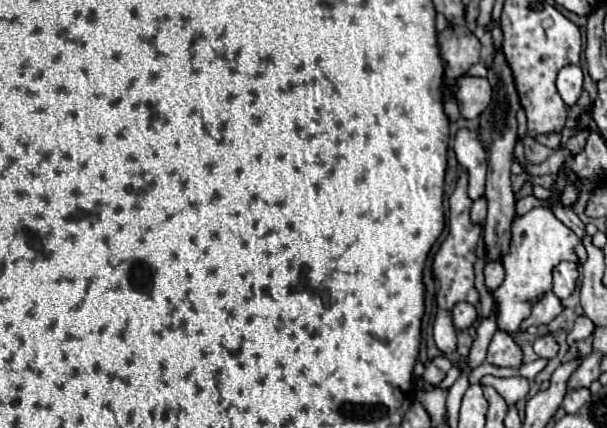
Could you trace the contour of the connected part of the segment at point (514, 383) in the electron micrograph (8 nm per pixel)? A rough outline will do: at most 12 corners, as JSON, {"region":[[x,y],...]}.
{"region":[[484,376],[482,386],[494,386],[508,405],[523,399],[529,383],[522,376]]}

